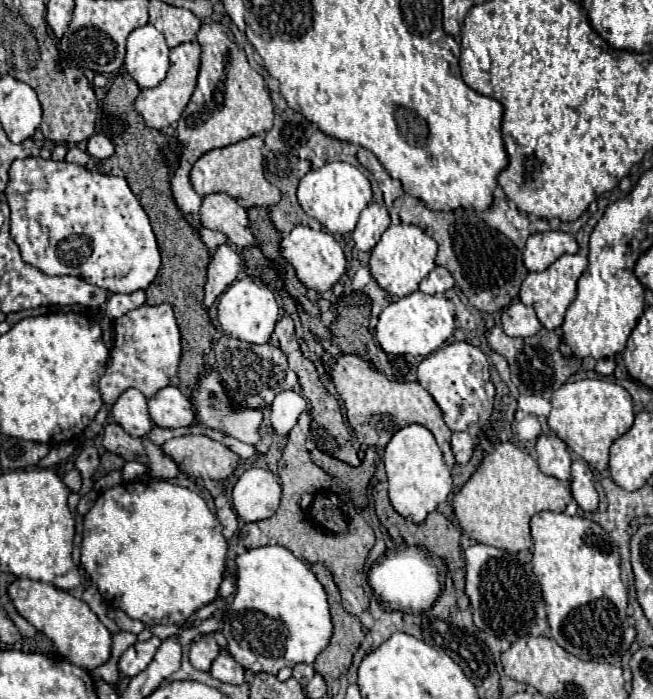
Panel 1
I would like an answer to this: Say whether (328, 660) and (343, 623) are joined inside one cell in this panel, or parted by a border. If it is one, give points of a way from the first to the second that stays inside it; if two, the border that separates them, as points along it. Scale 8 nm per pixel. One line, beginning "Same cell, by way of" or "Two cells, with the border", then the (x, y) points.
Same cell, by way of (343, 643)

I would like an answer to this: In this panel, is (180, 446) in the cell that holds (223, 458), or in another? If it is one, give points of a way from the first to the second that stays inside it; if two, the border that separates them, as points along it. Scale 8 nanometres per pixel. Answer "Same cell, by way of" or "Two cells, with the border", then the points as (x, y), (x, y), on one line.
Same cell, by way of (201, 448)

